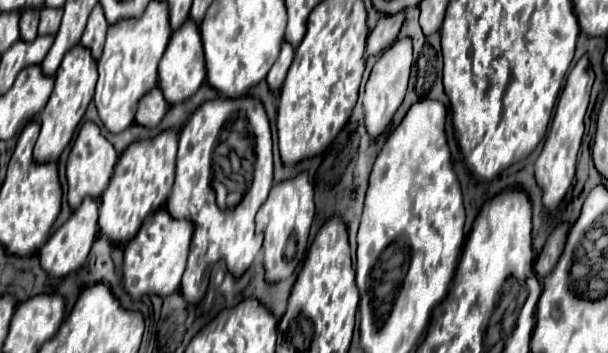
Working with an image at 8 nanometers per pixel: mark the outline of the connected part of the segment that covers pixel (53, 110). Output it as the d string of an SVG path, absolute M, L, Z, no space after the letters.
M76 45L64 55L64 61L56 73L56 85L50 95L50 101L46 103L42 111L42 131L34 147L34 161L38 163L56 163L66 149L66 145L72 141L74 131L78 123L82 121L88 103L94 97L94 87L98 81L98 71L96 71L96 61L92 59L90 51L84 49L82 45Z

